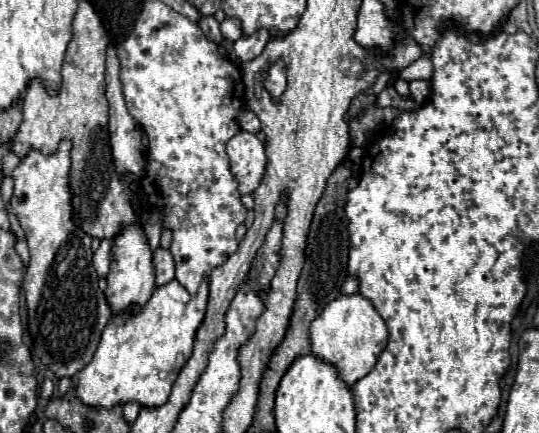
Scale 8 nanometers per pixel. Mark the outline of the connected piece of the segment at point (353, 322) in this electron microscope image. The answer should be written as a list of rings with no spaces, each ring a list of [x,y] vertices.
[[[361,294],[339,296],[323,308],[315,322],[311,322],[311,352],[325,364],[333,364],[339,378],[347,386],[353,386],[357,380],[371,372],[385,344],[387,326],[383,318],[375,312],[373,304]]]

